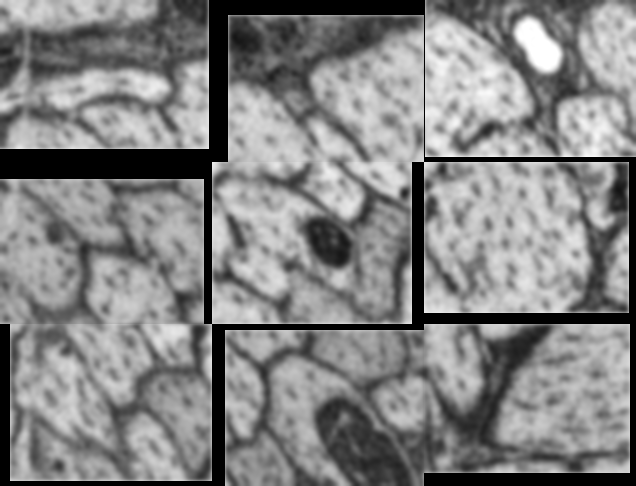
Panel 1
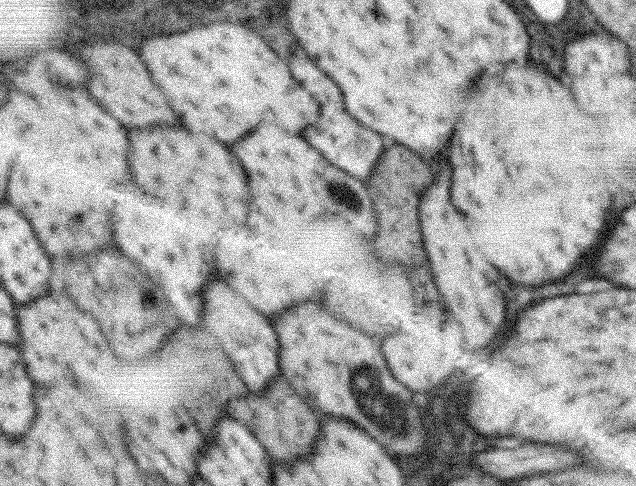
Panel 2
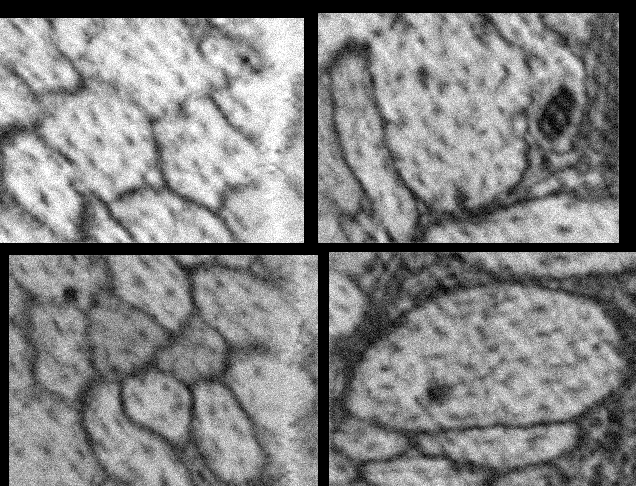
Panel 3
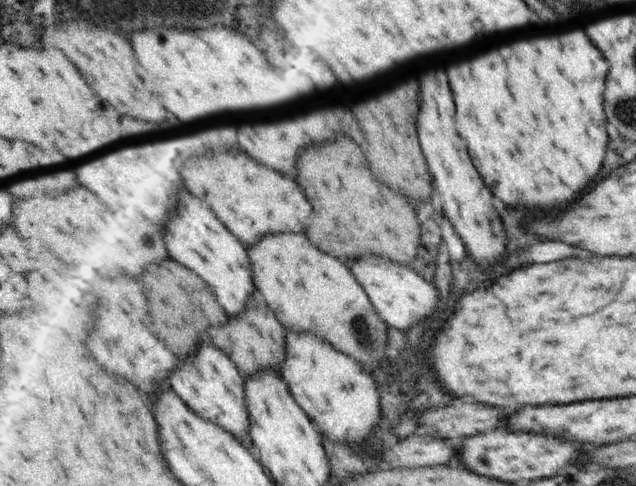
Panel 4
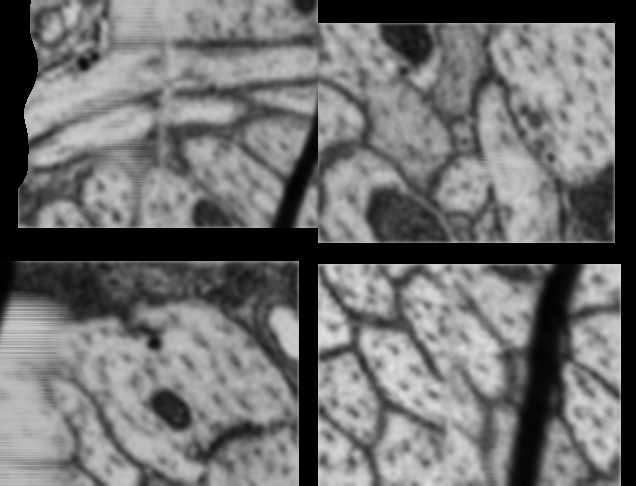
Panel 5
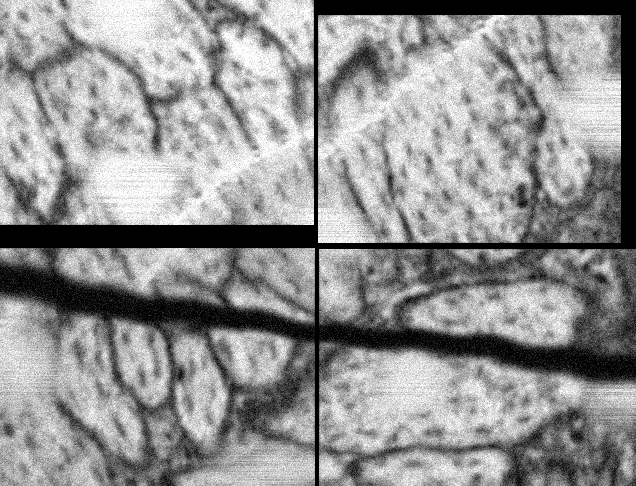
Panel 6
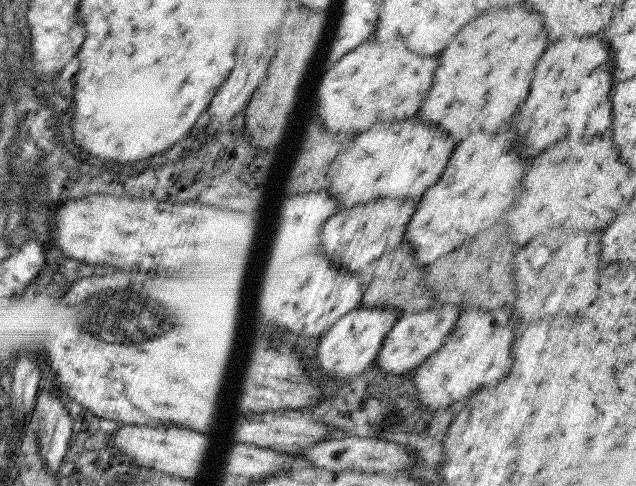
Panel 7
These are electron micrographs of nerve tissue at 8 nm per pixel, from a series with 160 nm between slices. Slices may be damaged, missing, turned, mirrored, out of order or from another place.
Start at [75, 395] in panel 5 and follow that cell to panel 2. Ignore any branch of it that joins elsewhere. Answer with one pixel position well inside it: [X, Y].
[350, 146]

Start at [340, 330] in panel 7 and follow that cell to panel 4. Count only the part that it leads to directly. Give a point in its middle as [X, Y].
[290, 447]

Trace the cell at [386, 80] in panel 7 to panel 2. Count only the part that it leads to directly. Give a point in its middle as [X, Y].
[292, 180]

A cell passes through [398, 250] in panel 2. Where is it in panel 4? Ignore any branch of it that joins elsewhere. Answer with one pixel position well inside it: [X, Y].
[389, 114]

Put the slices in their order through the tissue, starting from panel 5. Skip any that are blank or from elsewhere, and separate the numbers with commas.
5, 1, 2, 4, 3, 6, 7

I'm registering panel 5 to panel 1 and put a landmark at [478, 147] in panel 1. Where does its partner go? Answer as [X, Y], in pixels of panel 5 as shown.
[224, 413]

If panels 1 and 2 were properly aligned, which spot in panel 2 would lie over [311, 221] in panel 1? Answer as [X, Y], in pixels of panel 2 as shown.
[342, 191]

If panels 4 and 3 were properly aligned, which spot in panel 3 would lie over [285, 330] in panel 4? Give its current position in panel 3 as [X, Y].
[241, 375]

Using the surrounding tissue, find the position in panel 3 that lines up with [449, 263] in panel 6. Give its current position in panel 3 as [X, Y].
[424, 193]

